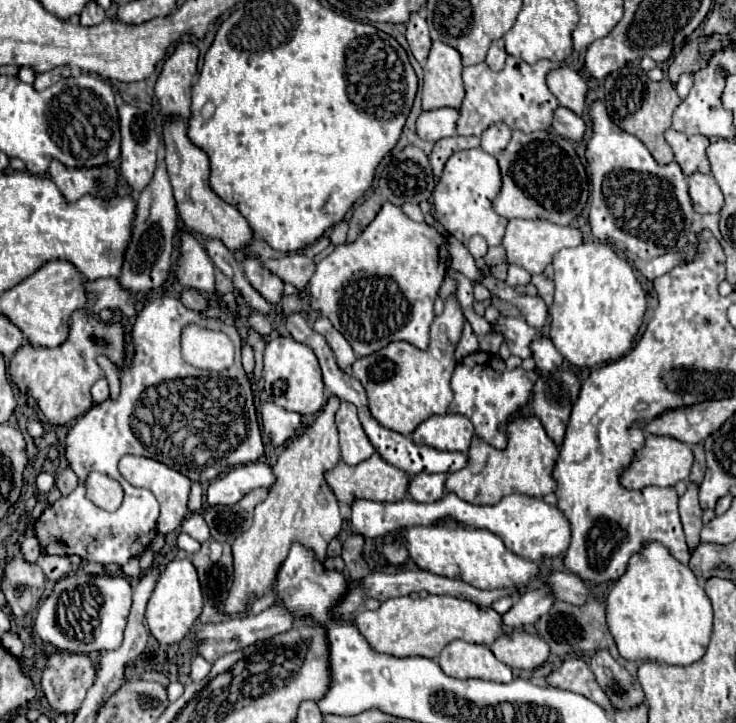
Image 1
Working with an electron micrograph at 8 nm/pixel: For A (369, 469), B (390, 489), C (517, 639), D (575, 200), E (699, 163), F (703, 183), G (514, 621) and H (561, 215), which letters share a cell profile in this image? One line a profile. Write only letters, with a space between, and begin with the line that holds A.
A B
C
D H
E
F
G

